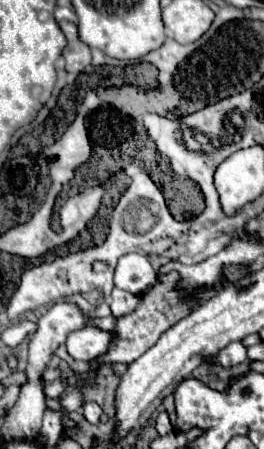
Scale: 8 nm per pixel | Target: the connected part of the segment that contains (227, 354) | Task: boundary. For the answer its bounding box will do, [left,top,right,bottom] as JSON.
[204,341,248,367]

